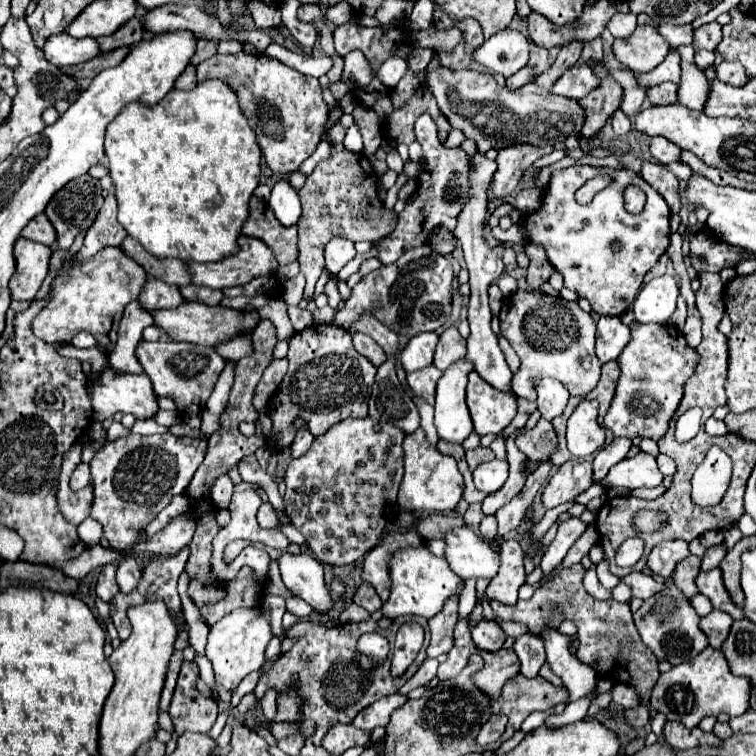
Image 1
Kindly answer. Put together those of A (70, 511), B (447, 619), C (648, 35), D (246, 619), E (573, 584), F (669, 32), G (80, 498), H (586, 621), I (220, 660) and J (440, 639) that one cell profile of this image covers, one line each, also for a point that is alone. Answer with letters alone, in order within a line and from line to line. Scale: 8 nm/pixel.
A G
B J
C
D I
E H
F

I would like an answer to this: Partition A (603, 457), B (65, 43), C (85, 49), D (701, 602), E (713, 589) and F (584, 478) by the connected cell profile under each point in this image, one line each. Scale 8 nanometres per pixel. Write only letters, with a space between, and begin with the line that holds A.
A
B C
D
E
F

